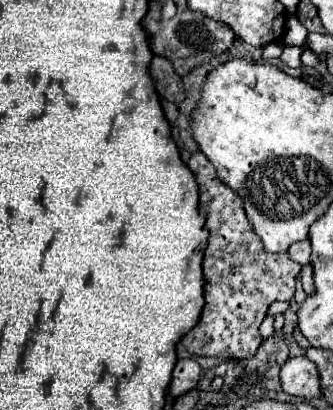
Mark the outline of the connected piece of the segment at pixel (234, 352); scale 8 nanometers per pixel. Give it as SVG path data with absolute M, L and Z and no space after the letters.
M194 152L188 160L188 168L196 176L200 186L200 214L206 218L206 230L210 232L208 246L204 250L204 310L198 324L180 340L192 356L216 356L244 360L252 358L262 342L260 324L274 300L290 300L294 294L294 282L300 274L300 264L288 254L270 254L264 250L260 238L256 238L252 226L242 208L240 196L222 184L214 166L202 152Z

